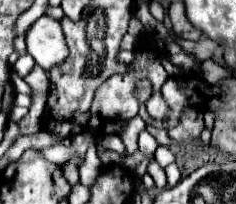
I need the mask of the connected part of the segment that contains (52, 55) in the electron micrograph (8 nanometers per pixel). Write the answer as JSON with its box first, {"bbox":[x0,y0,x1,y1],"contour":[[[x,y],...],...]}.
{"bbox":[26,16,68,70],"contour":[[[50,16],[38,18],[26,32],[28,54],[36,60],[38,66],[50,70],[56,64],[62,64],[68,56],[68,46],[64,42],[62,26]]]}

